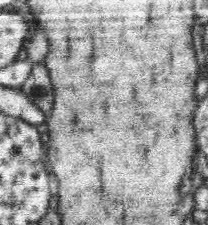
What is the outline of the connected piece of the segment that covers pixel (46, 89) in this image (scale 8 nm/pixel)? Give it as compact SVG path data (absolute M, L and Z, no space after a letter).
M33 64L31 75L27 82L20 87L25 92L31 103L48 117L54 107L54 89L49 76L49 70L44 64Z

